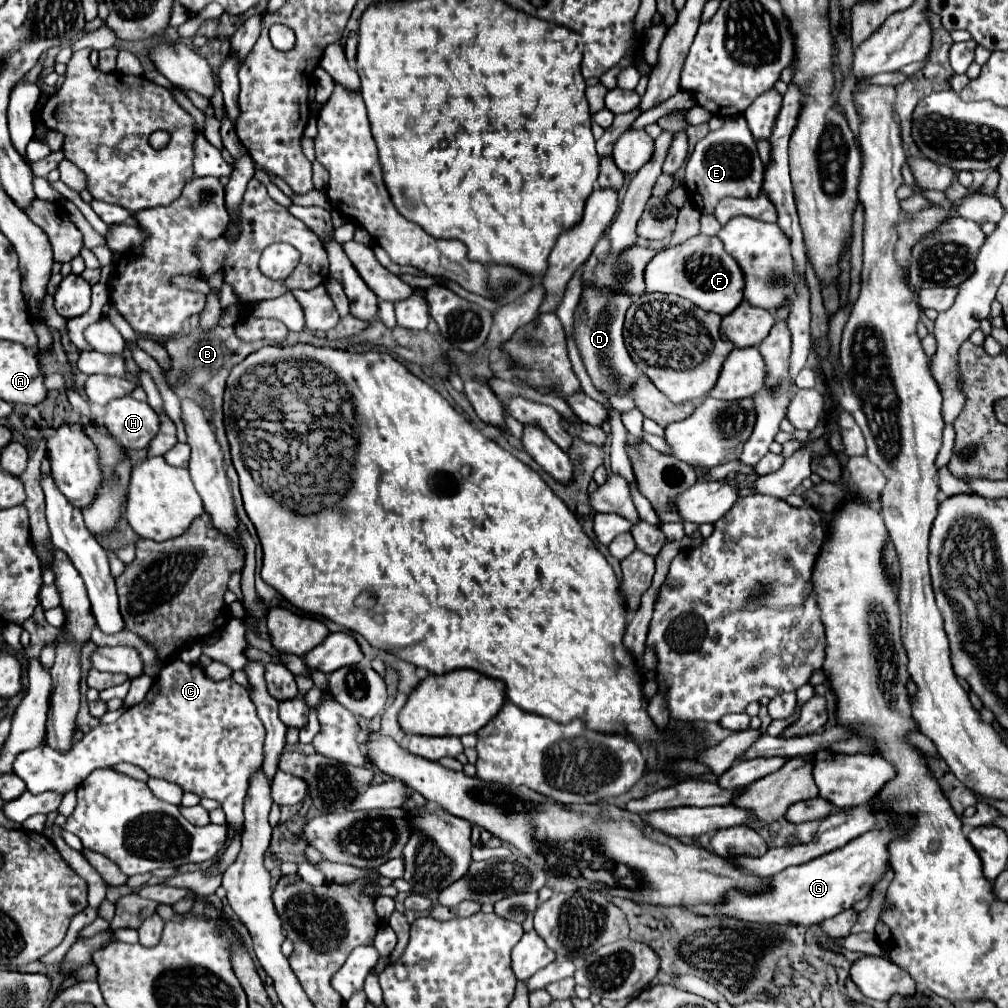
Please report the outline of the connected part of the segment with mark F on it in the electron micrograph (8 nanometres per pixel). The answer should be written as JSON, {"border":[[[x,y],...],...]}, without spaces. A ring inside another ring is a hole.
{"border":[[[696,235],[682,245],[656,253],[646,267],[646,291],[674,293],[694,301],[694,305],[706,311],[728,315],[744,299],[744,273],[736,259],[724,251],[724,245],[718,237]]]}

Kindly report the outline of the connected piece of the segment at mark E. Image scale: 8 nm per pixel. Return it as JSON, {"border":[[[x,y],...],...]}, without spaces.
{"border":[[[742,115],[728,117],[724,121],[724,127],[718,131],[708,133],[704,139],[700,139],[686,163],[686,195],[696,205],[700,213],[712,213],[714,205],[718,205],[724,197],[758,197],[762,191],[762,175],[764,165],[758,157],[758,149],[754,143],[754,137],[746,125],[746,119]]]}

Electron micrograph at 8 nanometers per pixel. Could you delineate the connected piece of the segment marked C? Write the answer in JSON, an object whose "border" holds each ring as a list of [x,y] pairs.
{"border":[[[182,659],[168,661],[160,673],[154,677],[154,683],[150,691],[146,693],[144,701],[124,711],[116,723],[110,725],[98,725],[90,733],[86,733],[70,753],[54,753],[48,745],[42,745],[38,749],[30,749],[26,753],[20,753],[14,761],[14,773],[24,779],[30,793],[38,795],[44,791],[54,791],[60,795],[66,795],[68,791],[74,791],[80,787],[80,783],[96,769],[114,767],[116,763],[132,763],[144,769],[150,777],[166,779],[170,783],[180,785],[184,791],[192,791],[200,797],[216,799],[222,803],[222,809],[226,813],[228,825],[236,831],[236,837],[228,845],[228,849],[222,853],[218,863],[212,865],[212,869],[224,871],[230,861],[238,855],[240,845],[240,833],[242,833],[242,805],[246,797],[246,785],[250,785],[252,773],[256,773],[262,765],[262,737],[264,737],[264,725],[256,713],[254,703],[250,701],[248,689],[238,685],[234,679],[222,679],[214,681],[206,675],[204,667],[200,665],[188,665]]]}

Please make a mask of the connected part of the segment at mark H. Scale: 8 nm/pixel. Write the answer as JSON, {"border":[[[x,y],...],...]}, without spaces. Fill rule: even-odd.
{"border":[[[120,397],[106,407],[104,423],[116,441],[132,451],[146,449],[158,433],[160,419],[148,403],[140,403],[132,397]]]}

